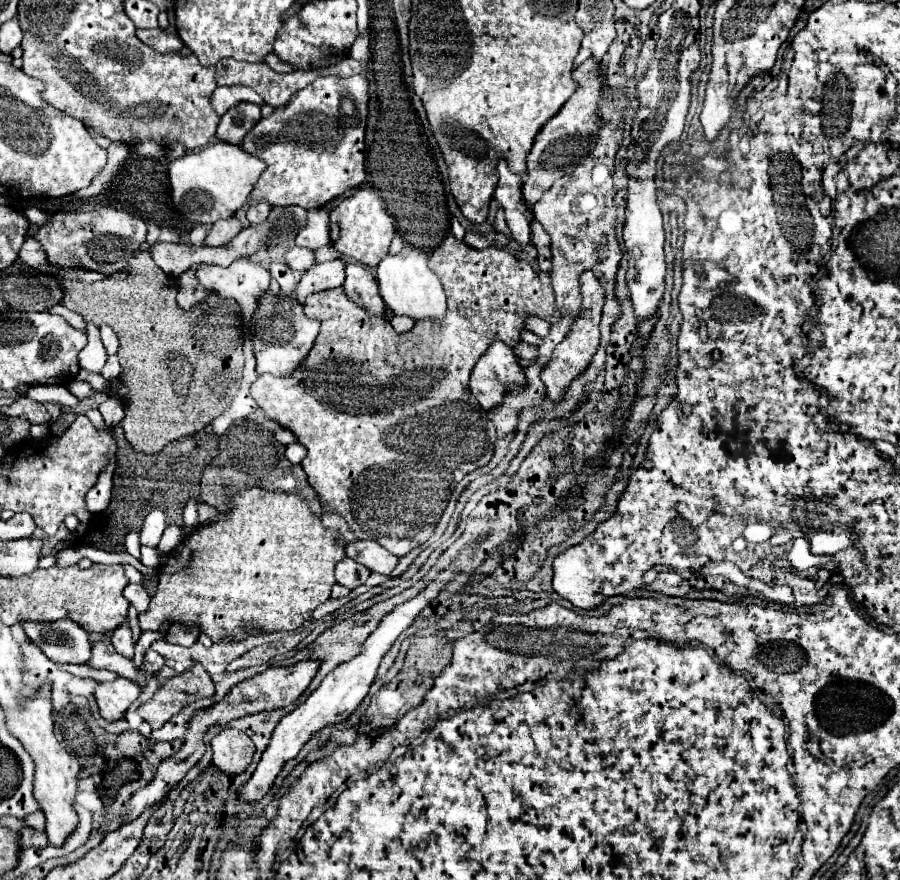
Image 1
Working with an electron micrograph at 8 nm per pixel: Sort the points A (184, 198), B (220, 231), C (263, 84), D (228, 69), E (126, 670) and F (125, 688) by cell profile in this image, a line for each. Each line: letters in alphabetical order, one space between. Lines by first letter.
A
B
C D
E
F

